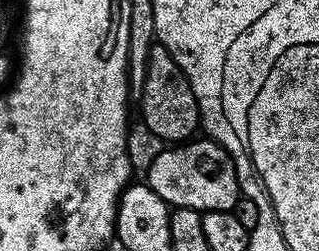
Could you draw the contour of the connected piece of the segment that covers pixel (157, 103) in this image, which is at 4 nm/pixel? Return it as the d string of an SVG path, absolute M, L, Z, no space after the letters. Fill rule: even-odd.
M154 43L149 55L147 78L139 89L139 96L141 96L141 120L151 135L165 140L161 142L188 141L196 133L193 131L201 124L201 111L189 85L189 79L185 76L185 71L159 43Z

